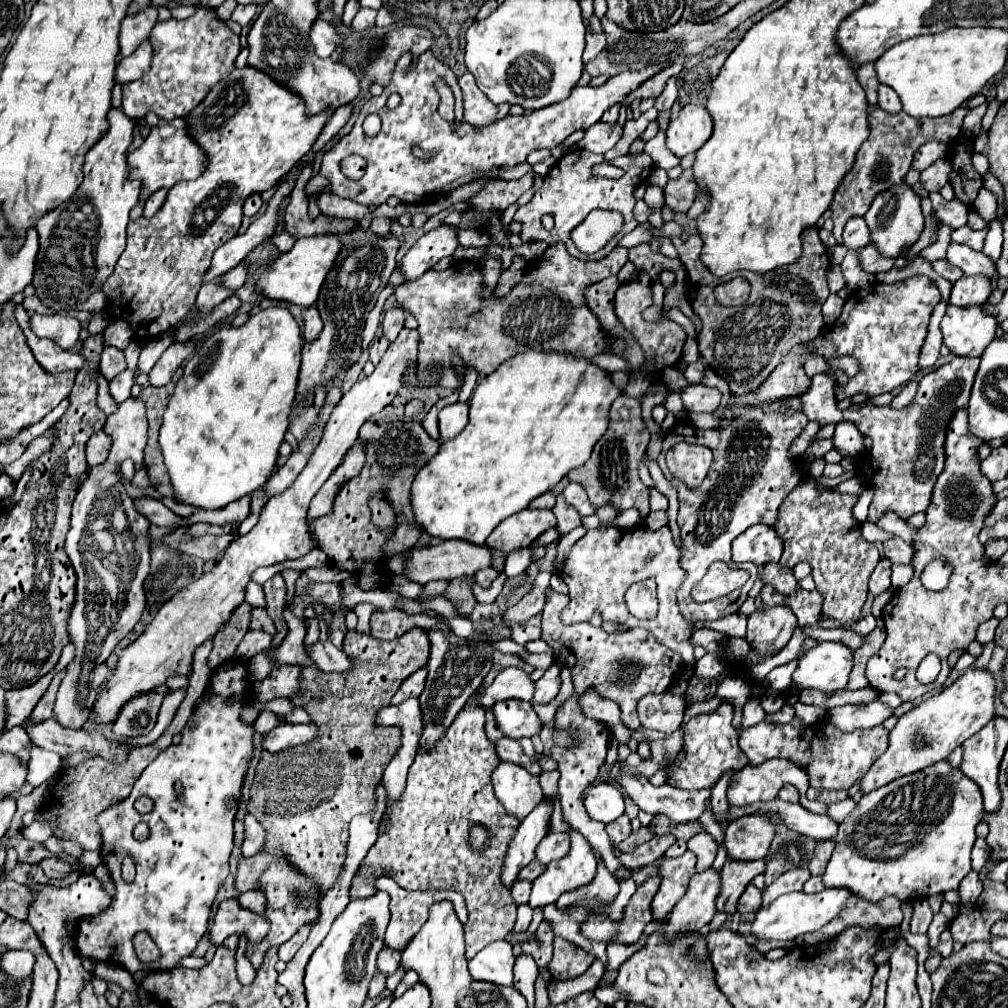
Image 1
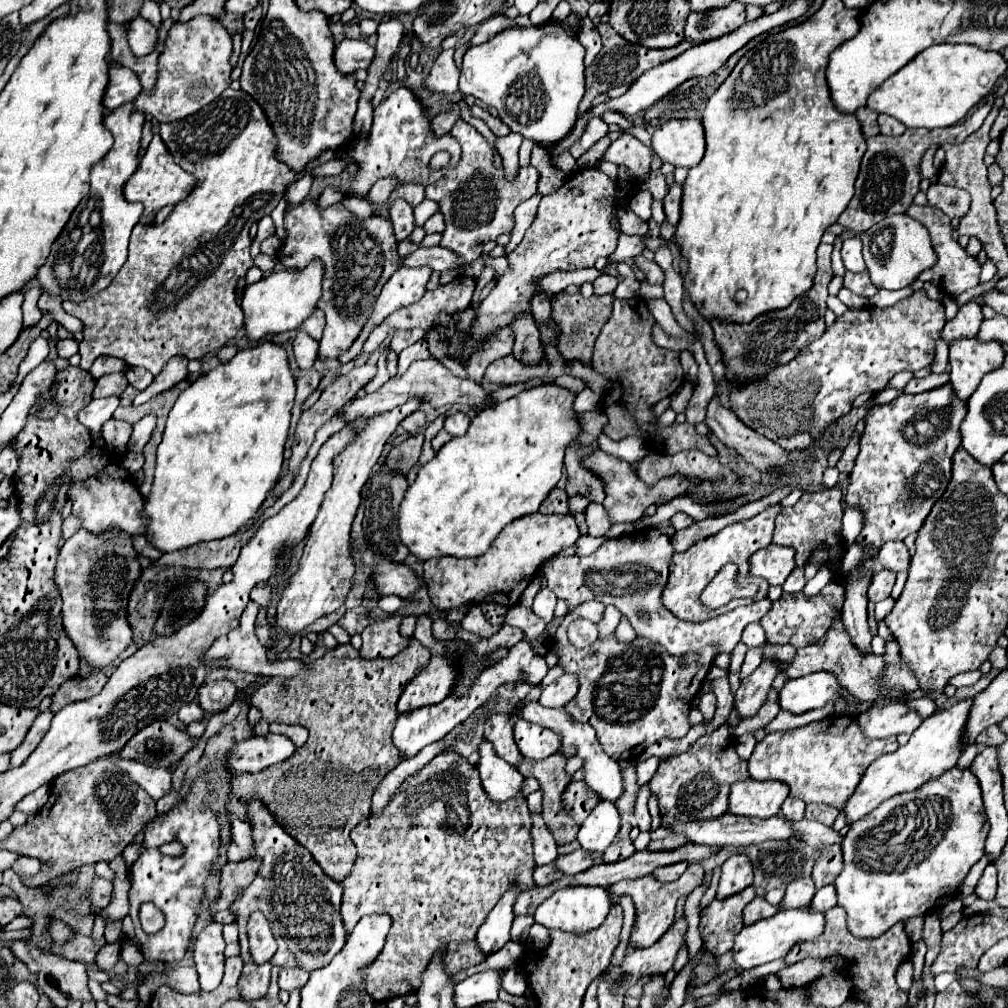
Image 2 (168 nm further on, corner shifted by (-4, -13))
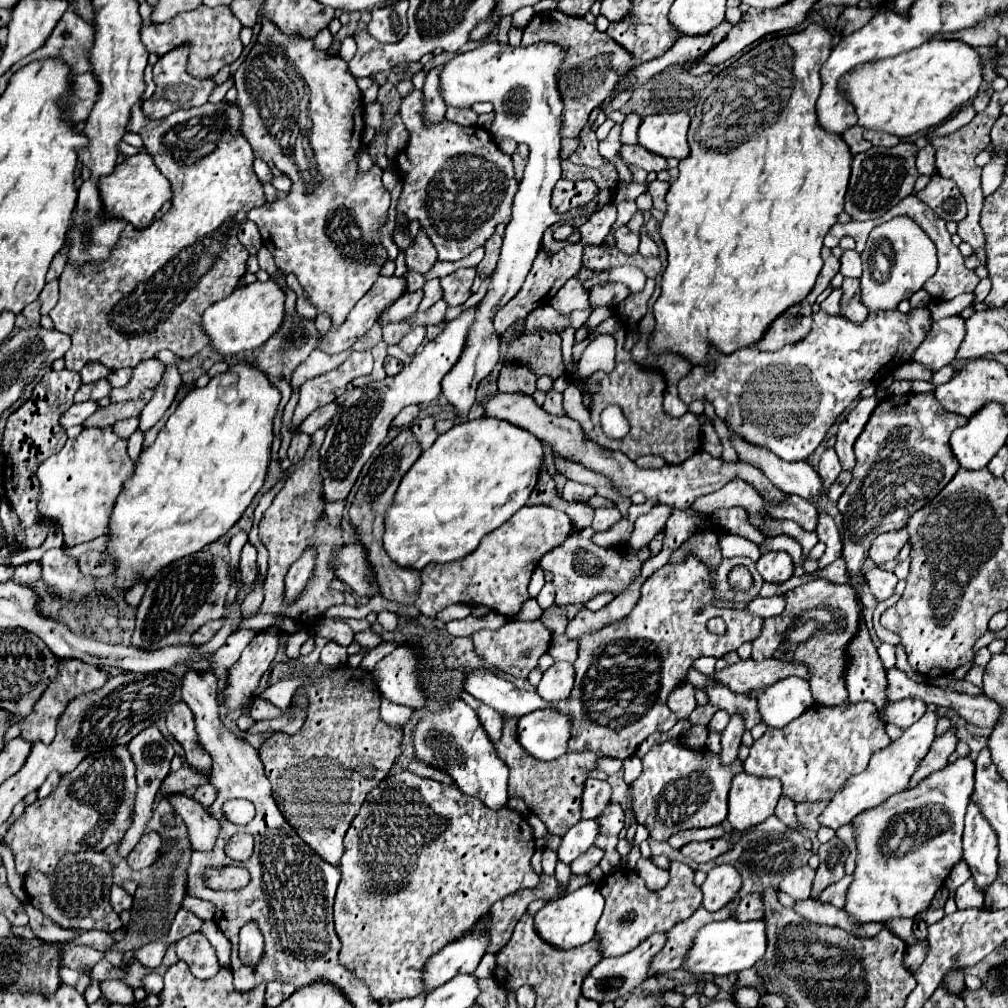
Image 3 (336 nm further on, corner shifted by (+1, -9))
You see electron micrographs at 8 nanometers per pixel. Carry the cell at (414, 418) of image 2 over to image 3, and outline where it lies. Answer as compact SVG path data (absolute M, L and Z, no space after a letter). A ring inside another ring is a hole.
M410 404L410 406L406 406L404 410L400 410L400 414L396 414L396 418L394 418L394 426L398 426L398 428L404 428L404 426L410 426L412 422L414 422L414 418L418 416L418 406L416 404Z

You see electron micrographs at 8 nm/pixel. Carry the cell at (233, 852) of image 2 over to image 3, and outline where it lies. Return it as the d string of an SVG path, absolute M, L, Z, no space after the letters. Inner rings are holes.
M174 794L168 800L174 806L176 814L180 814L182 820L186 822L192 848L212 850L218 836L218 822L208 814L208 810L184 794Z

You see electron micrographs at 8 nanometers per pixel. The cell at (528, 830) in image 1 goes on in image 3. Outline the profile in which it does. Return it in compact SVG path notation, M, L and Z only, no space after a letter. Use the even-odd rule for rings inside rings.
M472 930L466 932L464 938L450 942L444 946L436 956L428 958L424 964L424 994L430 994L438 986L452 980L452 976L476 970L478 962L482 960L488 948L488 934L486 930Z

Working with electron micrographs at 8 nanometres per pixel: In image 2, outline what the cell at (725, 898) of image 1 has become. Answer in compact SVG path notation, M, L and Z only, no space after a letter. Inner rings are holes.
M749 886L725 900L713 900L701 920L701 938L705 950L711 954L723 954L731 950L733 936L743 928L743 908L755 898L755 888Z

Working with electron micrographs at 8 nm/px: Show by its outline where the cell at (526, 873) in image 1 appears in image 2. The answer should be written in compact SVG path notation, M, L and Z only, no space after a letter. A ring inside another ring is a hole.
M545 864L545 866L535 866L533 870L533 880L535 880L535 886L549 886L553 884L555 880L559 880L563 874L555 868L555 864Z

